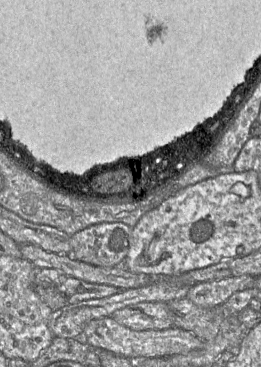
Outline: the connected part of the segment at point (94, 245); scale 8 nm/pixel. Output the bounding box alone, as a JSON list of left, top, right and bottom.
[71,222,132,266]

